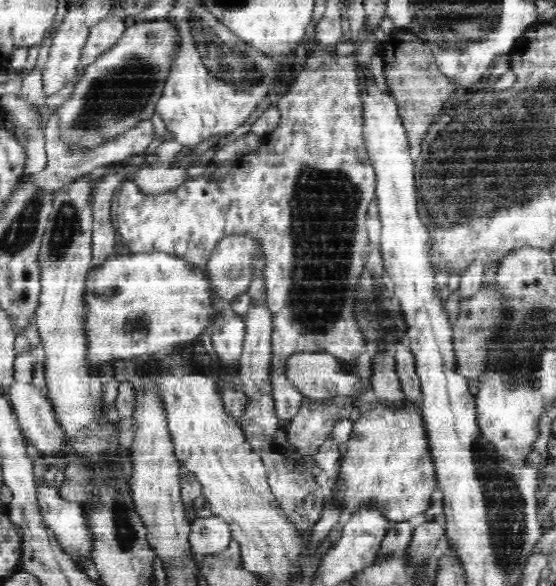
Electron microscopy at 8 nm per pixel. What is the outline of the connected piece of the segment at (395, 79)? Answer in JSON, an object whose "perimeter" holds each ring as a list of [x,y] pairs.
{"perimeter":[[[396,27],[379,45],[383,53],[383,75],[385,75],[388,89],[394,93],[399,104],[400,116],[403,118],[413,153],[420,151],[422,139],[427,135],[429,126],[436,119],[444,102],[453,93],[453,85],[443,77],[437,67],[429,45],[425,45],[415,33],[407,31],[405,27]]]}

